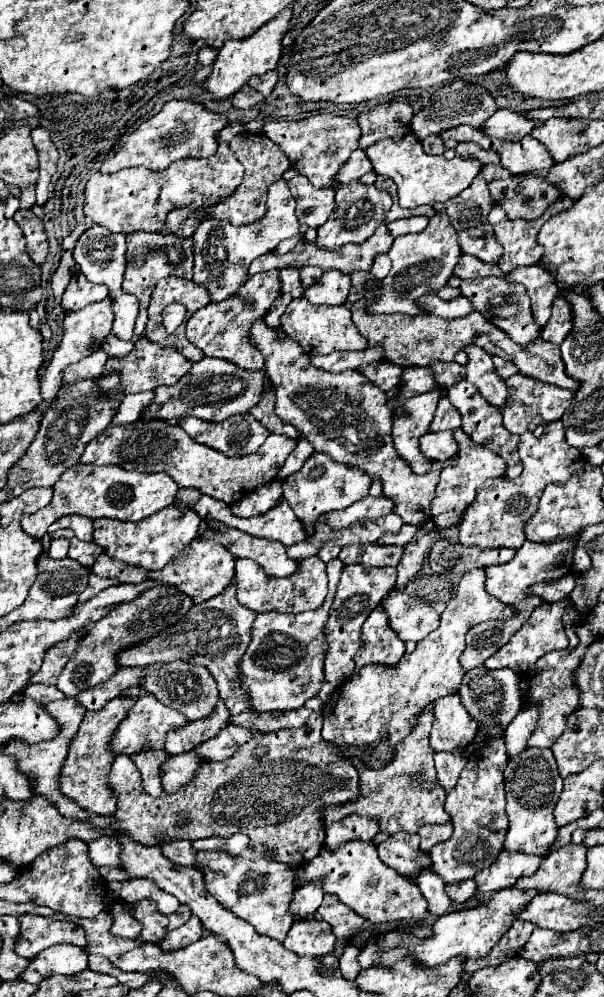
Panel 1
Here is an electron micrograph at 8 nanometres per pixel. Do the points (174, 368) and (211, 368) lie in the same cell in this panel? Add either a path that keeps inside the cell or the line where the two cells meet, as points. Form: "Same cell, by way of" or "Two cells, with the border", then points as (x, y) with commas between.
Two cells, with the border (154, 390), (161, 385), (175, 385), (179, 379), (183, 378), (183, 375), (186, 375), (191, 370), (193, 362)

